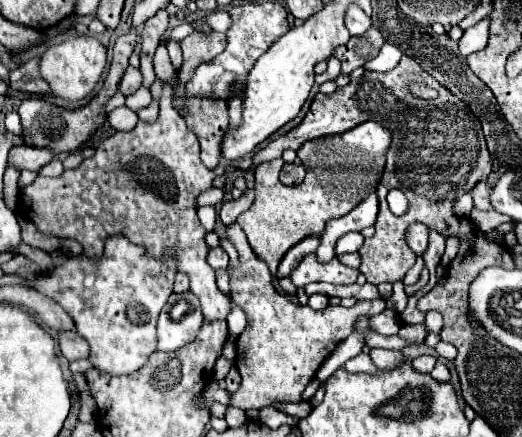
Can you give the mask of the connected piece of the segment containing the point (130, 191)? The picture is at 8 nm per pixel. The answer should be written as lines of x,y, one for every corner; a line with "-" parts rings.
164,82
160,116
154,124
138,122
130,132
116,132
96,148
92,158
74,170
66,170
58,178
38,174
36,180
22,190
20,210
40,232
80,242
88,258
98,258
104,240
112,234
124,234
130,242
146,246
148,254
156,258
176,254
178,270
188,274
190,291
200,298
204,320
226,320
230,300
218,290
214,270
206,262
206,230
194,206
196,196
212,188
214,176
216,172
200,162
198,138
174,110
172,86

